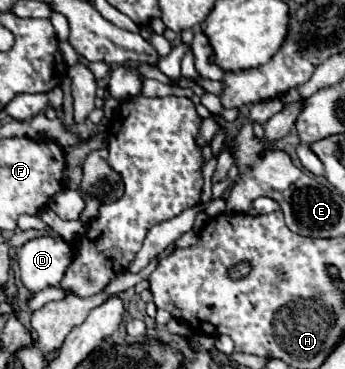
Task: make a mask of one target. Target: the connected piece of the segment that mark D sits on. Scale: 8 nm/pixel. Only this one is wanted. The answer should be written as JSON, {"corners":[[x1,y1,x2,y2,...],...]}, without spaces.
{"corners":[[53,236,31,238,19,248,21,282,29,292,43,290,61,282,67,266,73,260,73,250,65,240]]}

